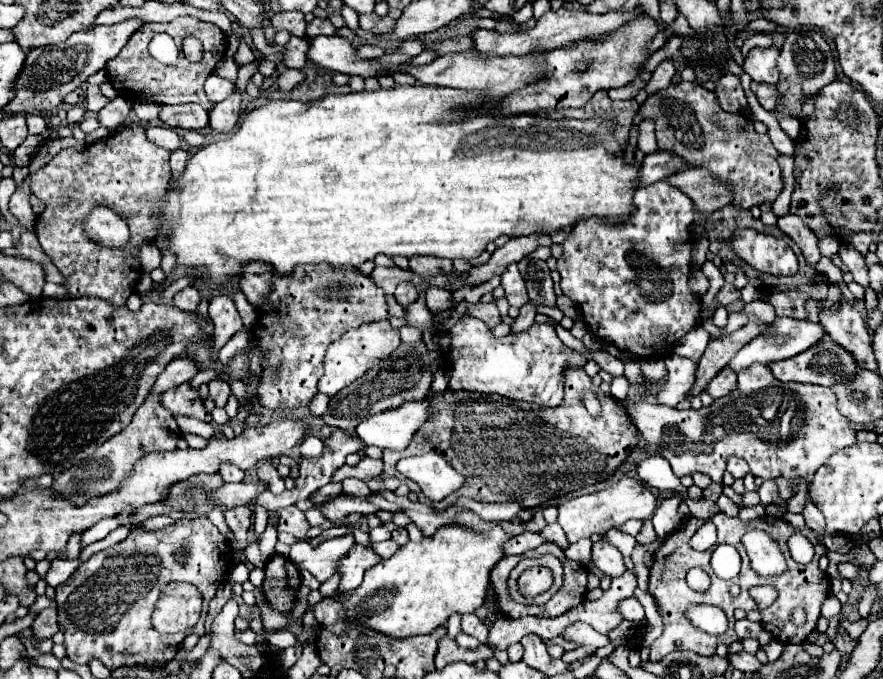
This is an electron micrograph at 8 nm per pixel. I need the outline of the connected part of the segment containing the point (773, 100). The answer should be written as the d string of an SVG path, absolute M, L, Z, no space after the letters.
M752 82L750 88L752 88L752 92L756 94L756 98L758 98L758 102L760 102L760 106L762 106L764 110L774 110L774 108L778 106L778 102L780 102L780 92L778 92L776 86Z

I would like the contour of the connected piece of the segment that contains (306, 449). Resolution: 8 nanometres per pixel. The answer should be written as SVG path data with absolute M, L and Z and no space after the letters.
M308 436L302 446L300 446L300 452L302 452L302 458L318 458L322 456L322 450L324 450L324 442L316 436Z

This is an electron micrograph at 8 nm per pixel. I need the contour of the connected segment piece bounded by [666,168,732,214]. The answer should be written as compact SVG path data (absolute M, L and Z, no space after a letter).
M688 168L688 170L680 170L676 174L670 174L666 180L674 188L688 194L688 198L694 202L696 210L702 214L720 210L724 204L730 204L728 198L732 198L732 194L728 194L728 188L720 186L716 182L716 178L712 178L712 174L708 174L708 170Z

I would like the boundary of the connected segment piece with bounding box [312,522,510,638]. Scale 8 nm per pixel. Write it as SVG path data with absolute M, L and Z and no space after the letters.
M496 522L490 524L490 528L474 530L462 524L446 524L440 526L434 536L422 538L420 542L408 542L404 544L392 558L382 560L380 564L372 566L364 574L362 586L358 586L356 592L346 594L346 604L334 598L324 598L322 602L312 606L314 618L320 626L334 626L334 630L342 628L344 616L354 622L362 622L372 630L380 630L382 634L388 634L392 638L406 638L416 634L428 634L434 628L446 624L446 620L454 612L475 612L486 598L486 588L490 584L490 572L492 568L504 558L504 544L510 540L510 534L498 526Z

